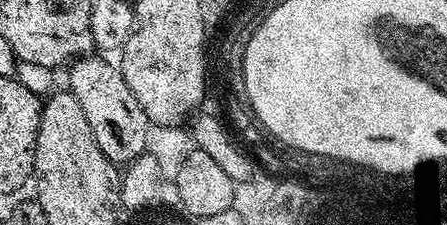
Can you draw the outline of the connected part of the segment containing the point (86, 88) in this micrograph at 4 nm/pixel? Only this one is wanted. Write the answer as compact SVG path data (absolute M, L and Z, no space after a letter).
M100 56L78 58L69 65L68 90L80 103L82 112L86 113L95 142L102 148L103 154L122 166L147 151L150 123L138 100L134 99L119 67L96 57Z

